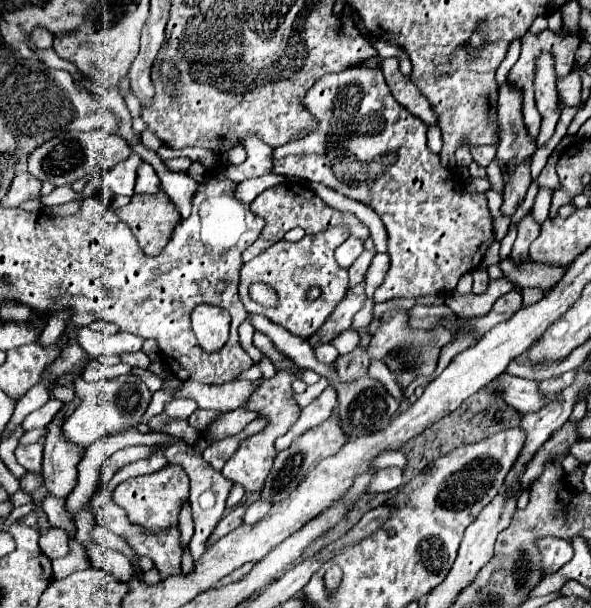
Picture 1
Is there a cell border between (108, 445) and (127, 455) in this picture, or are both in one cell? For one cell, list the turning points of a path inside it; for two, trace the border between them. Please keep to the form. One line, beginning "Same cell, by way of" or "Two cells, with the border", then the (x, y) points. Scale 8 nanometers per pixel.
Two cells, with the border (97, 486), (102, 465), (116, 451), (127, 446), (158, 446)

